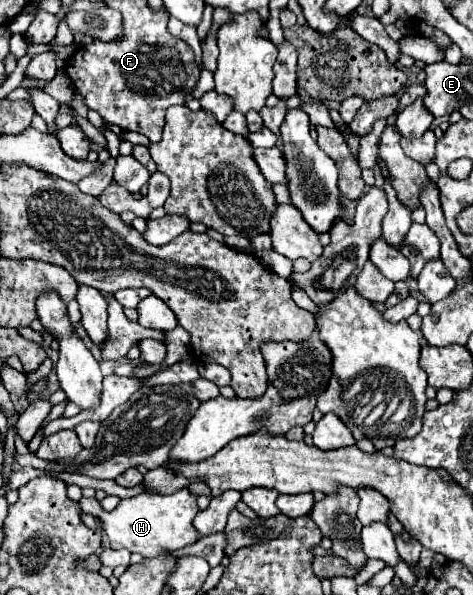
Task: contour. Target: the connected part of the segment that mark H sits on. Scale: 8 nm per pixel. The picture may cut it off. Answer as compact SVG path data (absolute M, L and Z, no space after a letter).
M187 488L175 492L175 494L139 494L135 498L121 500L115 510L105 512L101 510L99 502L95 498L81 498L79 506L83 512L93 514L101 520L101 528L109 538L111 548L127 548L131 552L141 554L143 558L157 558L163 552L179 550L187 544L193 544L197 540L193 518L199 512L197 508L197 496L193 496Z

